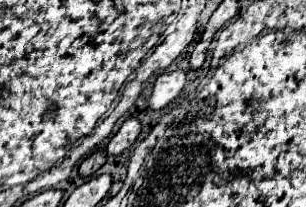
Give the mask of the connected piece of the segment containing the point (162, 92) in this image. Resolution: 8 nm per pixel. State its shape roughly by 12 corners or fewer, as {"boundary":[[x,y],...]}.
{"boundary":[[184,71],[162,73],[150,97],[150,109],[164,109],[182,91]]}

